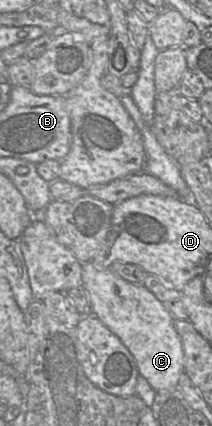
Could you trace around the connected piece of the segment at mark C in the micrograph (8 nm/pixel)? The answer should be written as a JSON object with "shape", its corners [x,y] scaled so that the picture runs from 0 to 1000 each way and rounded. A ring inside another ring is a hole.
{"shape":[[[429,613],[387,620],[387,674],[420,692],[434,737],[571,798],[632,838],[656,880],[684,887],[736,920],[835,913],[844,890],[868,876],[868,826],[821,765],[821,742],[679,669],[608,662],[519,629],[462,629]]]}

